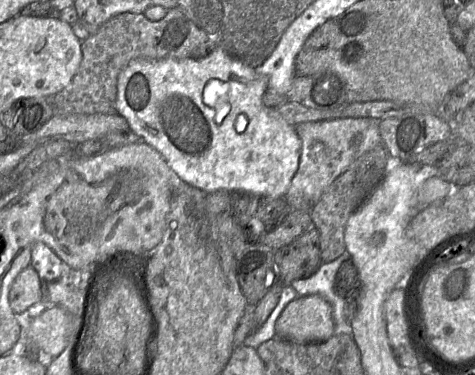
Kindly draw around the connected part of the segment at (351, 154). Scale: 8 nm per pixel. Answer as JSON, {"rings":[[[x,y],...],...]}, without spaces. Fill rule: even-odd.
{"rings":[[[367,117],[309,121],[295,127],[301,139],[301,152],[298,170],[284,196],[287,202],[301,197],[313,206],[325,189],[359,157],[383,144],[379,121]]]}

